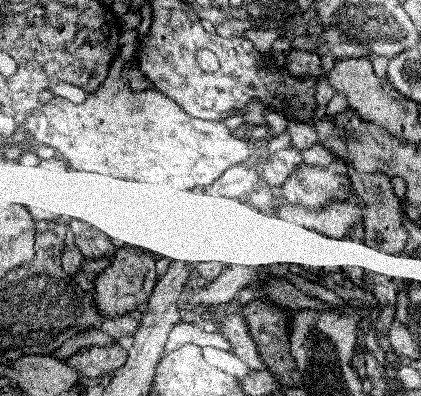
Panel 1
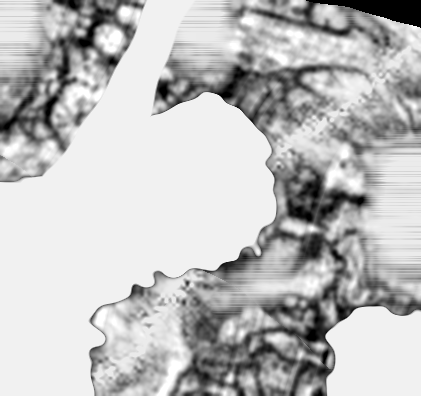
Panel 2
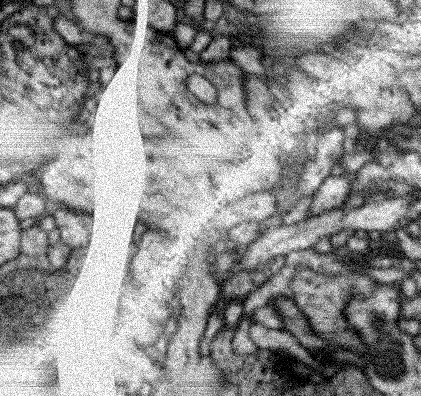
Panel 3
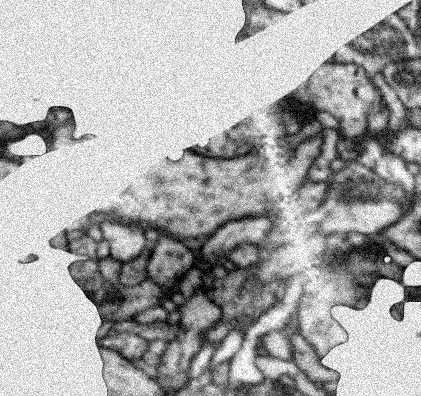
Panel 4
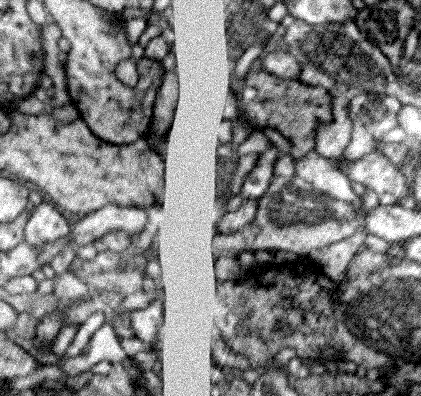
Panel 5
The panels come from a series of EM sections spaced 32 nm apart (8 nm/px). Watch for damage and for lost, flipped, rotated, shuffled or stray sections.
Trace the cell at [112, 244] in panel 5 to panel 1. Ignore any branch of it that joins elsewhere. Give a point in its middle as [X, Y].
[210, 269]

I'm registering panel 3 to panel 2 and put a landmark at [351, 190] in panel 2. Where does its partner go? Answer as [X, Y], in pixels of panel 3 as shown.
[401, 115]

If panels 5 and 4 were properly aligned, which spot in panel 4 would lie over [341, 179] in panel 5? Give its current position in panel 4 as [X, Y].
[394, 158]

